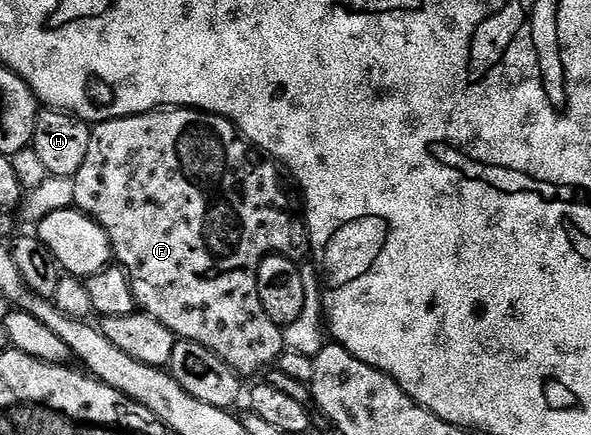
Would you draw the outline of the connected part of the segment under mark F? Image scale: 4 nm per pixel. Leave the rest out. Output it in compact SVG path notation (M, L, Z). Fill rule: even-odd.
M167 107L152 113L140 113L137 117L113 117L111 121L97 122L90 131L88 155L80 166L80 171L72 179L74 182L73 208L88 214L92 220L100 223L100 227L106 229L113 260L122 266L122 270L126 272L130 280L135 306L152 319L160 319L160 323L164 323L164 327L168 327L168 331L172 331L175 338L200 343L200 347L208 347L208 351L224 359L224 363L228 363L228 367L232 367L232 371L243 379L249 379L253 373L260 372L261 374L269 370L286 349L284 329L268 319L268 314L260 303L260 294L257 291L257 271L261 261L267 257L267 254L274 254L298 263L302 261L302 256L307 256L310 248L310 235L306 232L306 218L299 210L298 213L294 210L285 187L278 182L279 166L273 160L263 159L261 156L253 157L253 155L258 156L252 152L246 138L228 119L197 109Z

